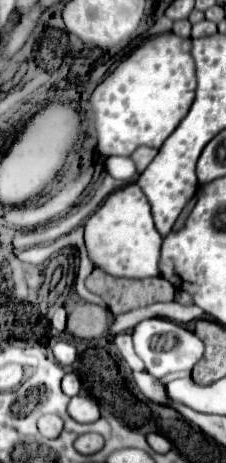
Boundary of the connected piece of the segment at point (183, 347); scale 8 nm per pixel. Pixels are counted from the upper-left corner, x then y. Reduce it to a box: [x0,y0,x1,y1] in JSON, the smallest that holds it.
[132,318,204,378]

